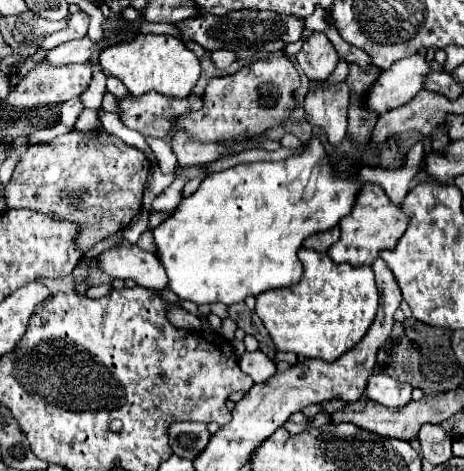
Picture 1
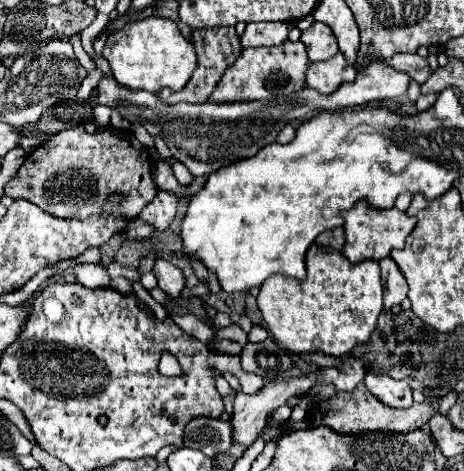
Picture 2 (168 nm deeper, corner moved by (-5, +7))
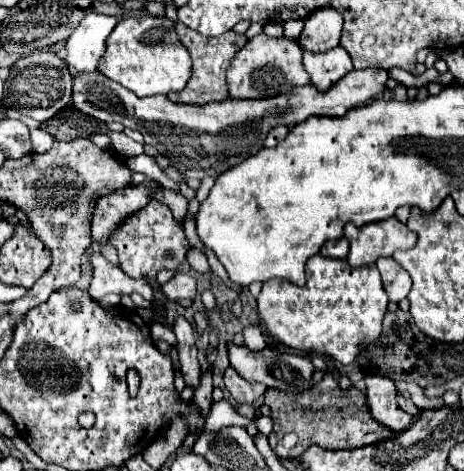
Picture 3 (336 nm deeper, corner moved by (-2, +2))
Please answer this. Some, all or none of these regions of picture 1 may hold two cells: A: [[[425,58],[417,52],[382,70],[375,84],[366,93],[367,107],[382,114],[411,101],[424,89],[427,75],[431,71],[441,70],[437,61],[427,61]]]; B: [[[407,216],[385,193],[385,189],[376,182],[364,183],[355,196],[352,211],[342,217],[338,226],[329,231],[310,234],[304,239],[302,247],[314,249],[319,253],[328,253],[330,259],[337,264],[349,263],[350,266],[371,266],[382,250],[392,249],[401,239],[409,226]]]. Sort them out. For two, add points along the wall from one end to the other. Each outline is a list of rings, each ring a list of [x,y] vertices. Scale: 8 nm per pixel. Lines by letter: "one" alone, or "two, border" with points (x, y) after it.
A: one
B: two, border (339, 226), (337, 240), (325, 251)

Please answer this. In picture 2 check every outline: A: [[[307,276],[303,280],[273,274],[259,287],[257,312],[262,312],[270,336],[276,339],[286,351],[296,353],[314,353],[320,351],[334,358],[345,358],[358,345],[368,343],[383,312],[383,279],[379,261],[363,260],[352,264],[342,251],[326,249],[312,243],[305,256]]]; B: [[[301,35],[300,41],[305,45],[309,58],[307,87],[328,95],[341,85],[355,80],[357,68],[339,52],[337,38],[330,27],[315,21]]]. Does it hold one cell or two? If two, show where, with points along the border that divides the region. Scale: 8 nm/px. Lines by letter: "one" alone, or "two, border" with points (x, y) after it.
A: one
B: two, border (338, 52), (327, 60), (309, 63)

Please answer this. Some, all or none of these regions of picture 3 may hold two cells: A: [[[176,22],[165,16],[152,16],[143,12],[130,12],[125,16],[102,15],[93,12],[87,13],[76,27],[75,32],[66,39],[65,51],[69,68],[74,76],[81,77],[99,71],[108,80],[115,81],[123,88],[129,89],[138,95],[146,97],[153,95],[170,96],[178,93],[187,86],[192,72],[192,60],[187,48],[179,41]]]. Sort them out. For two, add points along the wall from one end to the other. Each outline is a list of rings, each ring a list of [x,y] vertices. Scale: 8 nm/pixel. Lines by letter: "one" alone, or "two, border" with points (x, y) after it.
A: two, border (119, 18), (106, 37), (105, 47), (96, 65), (96, 70)

